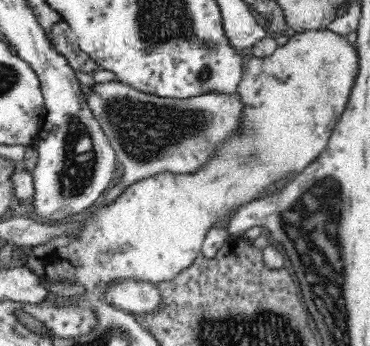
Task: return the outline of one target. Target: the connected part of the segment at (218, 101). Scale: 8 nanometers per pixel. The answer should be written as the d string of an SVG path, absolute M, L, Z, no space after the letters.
M119 80L95 82L90 88L81 87L80 93L84 104L88 105L100 127L103 127L117 160L124 166L121 183L110 187L106 201L120 195L124 185L132 185L132 182L156 172L196 170L209 158L215 145L237 128L240 116L237 93L228 96L208 93L187 99L165 99L140 92Z

